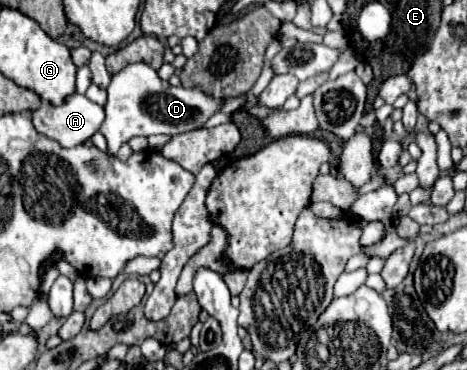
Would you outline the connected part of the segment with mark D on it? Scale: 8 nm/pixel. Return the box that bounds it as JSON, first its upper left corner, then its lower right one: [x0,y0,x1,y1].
[99,64,221,156]

